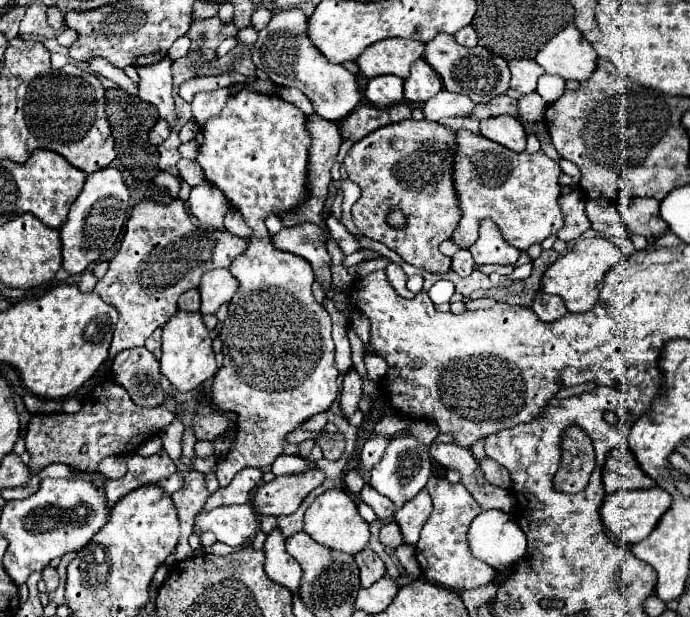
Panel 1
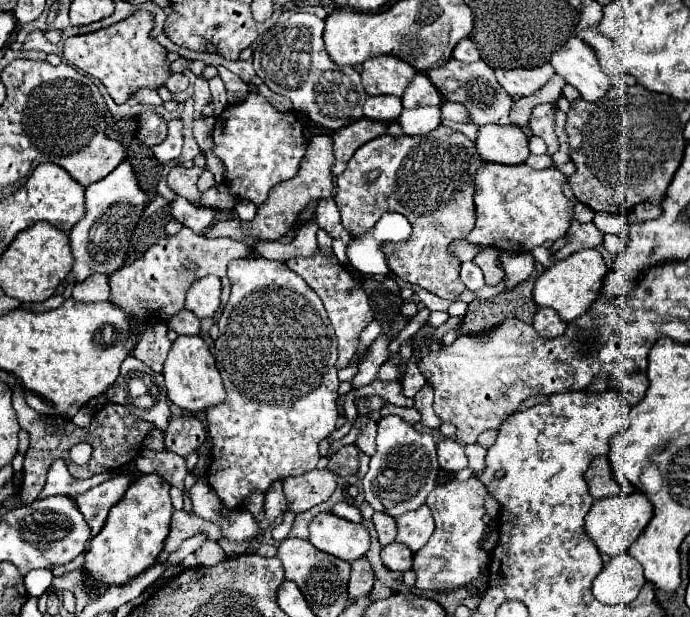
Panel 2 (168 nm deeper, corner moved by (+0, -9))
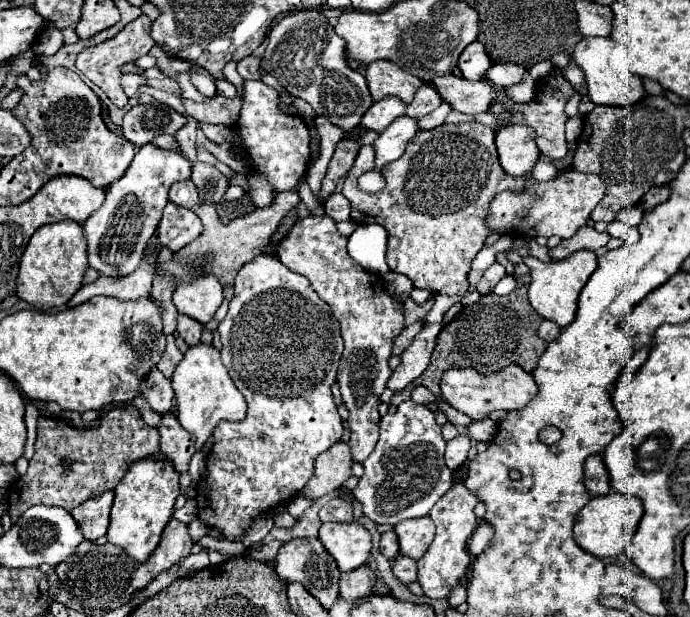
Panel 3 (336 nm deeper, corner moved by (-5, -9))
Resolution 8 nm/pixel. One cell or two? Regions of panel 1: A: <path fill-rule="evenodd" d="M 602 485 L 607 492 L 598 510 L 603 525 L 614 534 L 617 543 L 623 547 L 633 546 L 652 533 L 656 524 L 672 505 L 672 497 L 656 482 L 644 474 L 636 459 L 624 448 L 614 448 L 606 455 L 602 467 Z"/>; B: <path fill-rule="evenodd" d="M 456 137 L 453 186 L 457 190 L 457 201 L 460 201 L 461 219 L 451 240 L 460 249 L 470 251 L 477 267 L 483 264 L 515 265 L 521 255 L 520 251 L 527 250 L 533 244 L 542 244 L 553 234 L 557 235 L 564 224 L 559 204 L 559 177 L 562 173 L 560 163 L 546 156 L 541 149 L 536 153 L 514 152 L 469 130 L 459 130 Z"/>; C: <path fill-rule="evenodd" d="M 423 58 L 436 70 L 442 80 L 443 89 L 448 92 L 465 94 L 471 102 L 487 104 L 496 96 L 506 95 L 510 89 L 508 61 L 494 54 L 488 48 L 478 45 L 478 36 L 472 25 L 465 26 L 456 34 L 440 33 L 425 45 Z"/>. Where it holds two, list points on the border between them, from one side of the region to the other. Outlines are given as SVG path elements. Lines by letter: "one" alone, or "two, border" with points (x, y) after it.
A: two, border (656, 485), (640, 489), (620, 489), (607, 493)
B: two, border (466, 248), (475, 241), (477, 228), (488, 218), (499, 229), (501, 235), (519, 252)
C: two, border (453, 35), (465, 47), (477, 45)

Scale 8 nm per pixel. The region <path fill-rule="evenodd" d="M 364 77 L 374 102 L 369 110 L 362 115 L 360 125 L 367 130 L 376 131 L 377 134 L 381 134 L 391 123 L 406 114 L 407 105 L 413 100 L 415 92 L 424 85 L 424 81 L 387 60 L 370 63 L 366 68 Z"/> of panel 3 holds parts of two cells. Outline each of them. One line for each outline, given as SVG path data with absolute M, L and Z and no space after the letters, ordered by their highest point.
M387 60L370 63L364 77L374 102L393 96L409 105L415 92L424 85L424 81Z
M385 97L381 101L373 102L369 110L362 115L360 125L367 130L381 134L391 123L406 114L406 108L407 105L402 103L398 97Z

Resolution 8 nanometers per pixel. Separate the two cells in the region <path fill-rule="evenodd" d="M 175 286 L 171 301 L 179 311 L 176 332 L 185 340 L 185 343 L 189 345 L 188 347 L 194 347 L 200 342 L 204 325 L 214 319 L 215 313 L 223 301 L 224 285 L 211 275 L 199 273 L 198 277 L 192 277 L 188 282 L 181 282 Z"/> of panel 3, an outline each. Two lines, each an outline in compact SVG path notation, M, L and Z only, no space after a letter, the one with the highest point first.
M199 273L198 277L175 286L171 301L179 314L189 316L203 326L214 319L223 301L224 285L218 279Z
M179 314L177 318L176 332L185 340L188 347L194 347L200 342L204 326L195 319L190 319L187 315Z

